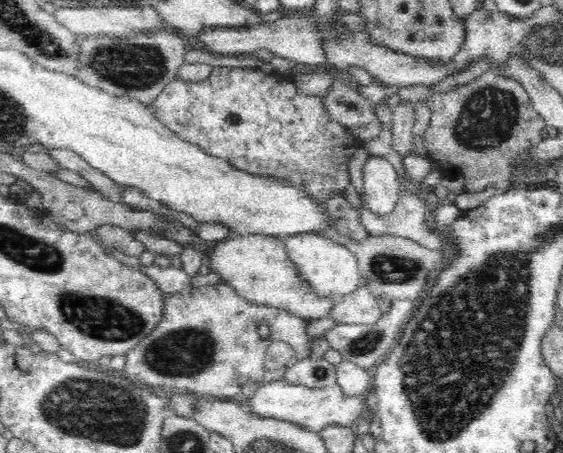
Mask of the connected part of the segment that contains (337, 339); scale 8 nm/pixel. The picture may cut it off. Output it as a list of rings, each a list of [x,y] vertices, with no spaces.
[[[397,299],[392,301],[388,311],[383,313],[381,319],[373,324],[373,326],[349,323],[337,324],[336,327],[332,328],[326,334],[330,348],[336,350],[341,355],[343,361],[353,362],[363,370],[371,368],[373,364],[379,364],[385,358],[385,355],[396,345],[402,328],[412,317],[413,303],[414,301],[411,299]]]

